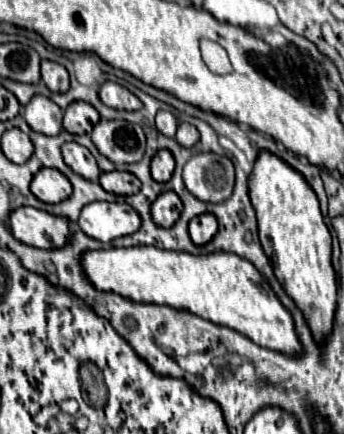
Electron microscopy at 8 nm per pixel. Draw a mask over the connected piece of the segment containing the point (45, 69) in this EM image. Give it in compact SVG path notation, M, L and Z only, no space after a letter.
M43 60L41 62L41 78L51 92L67 92L69 90L69 74L57 62Z

